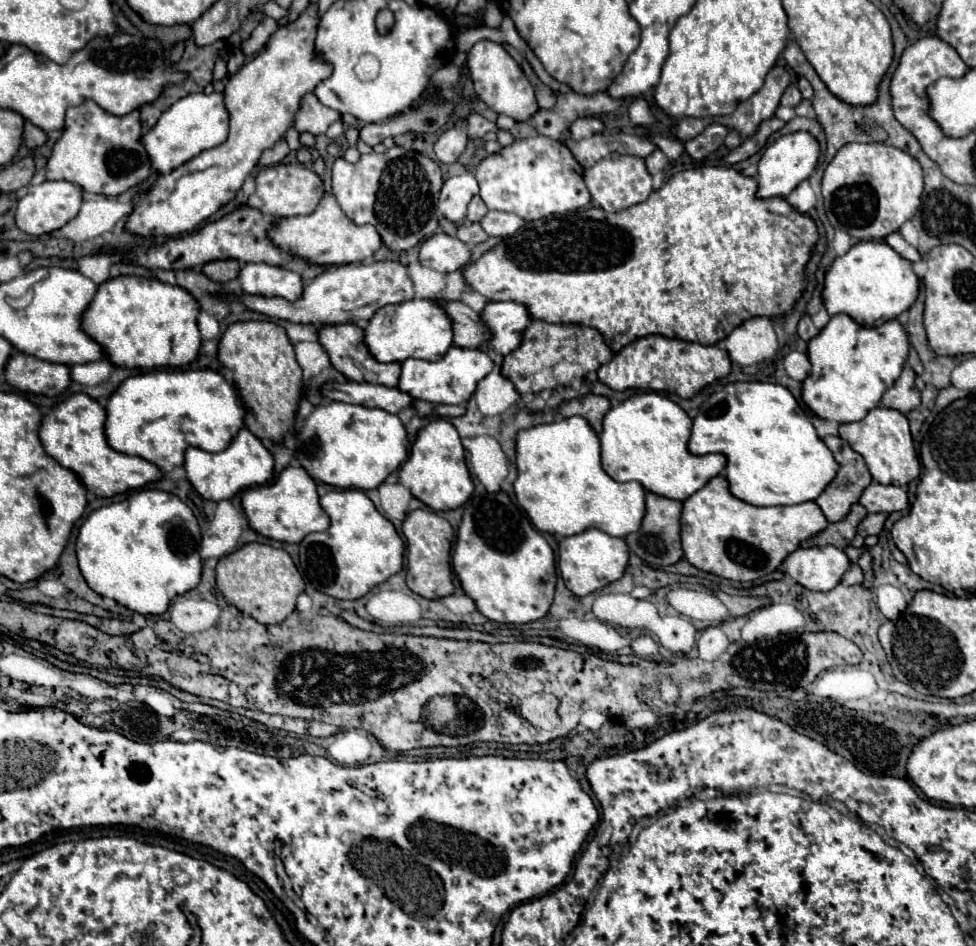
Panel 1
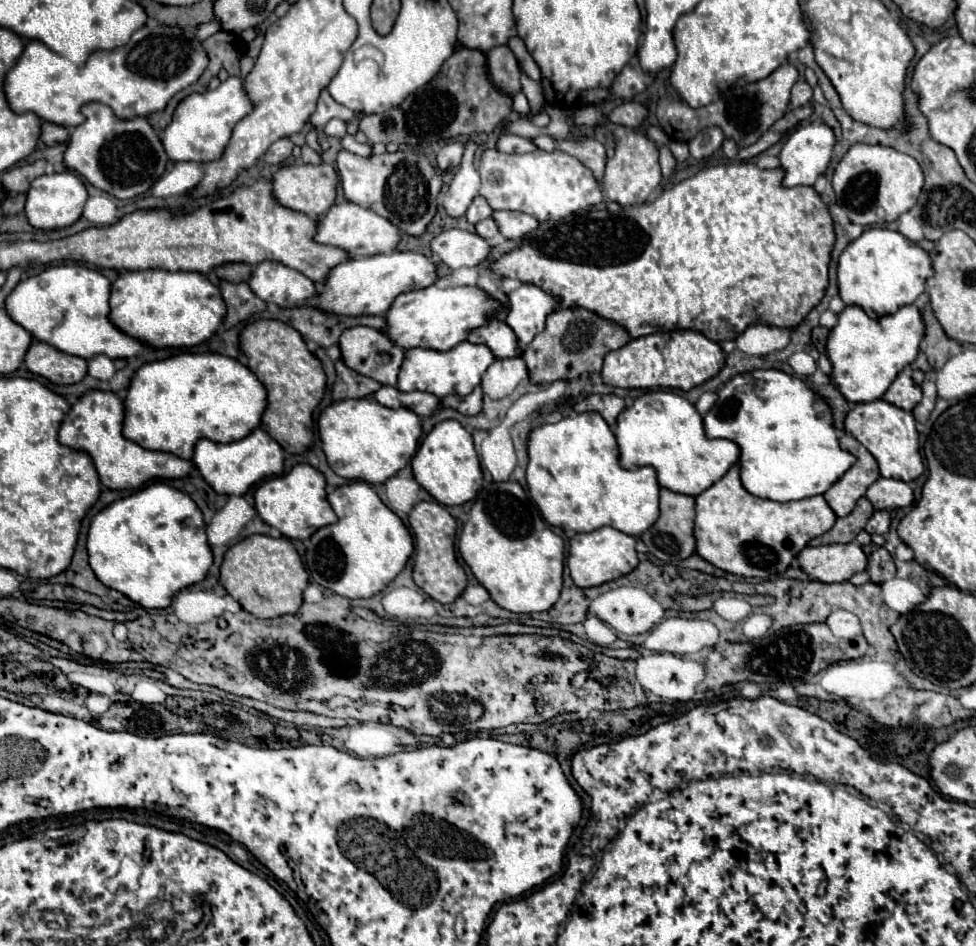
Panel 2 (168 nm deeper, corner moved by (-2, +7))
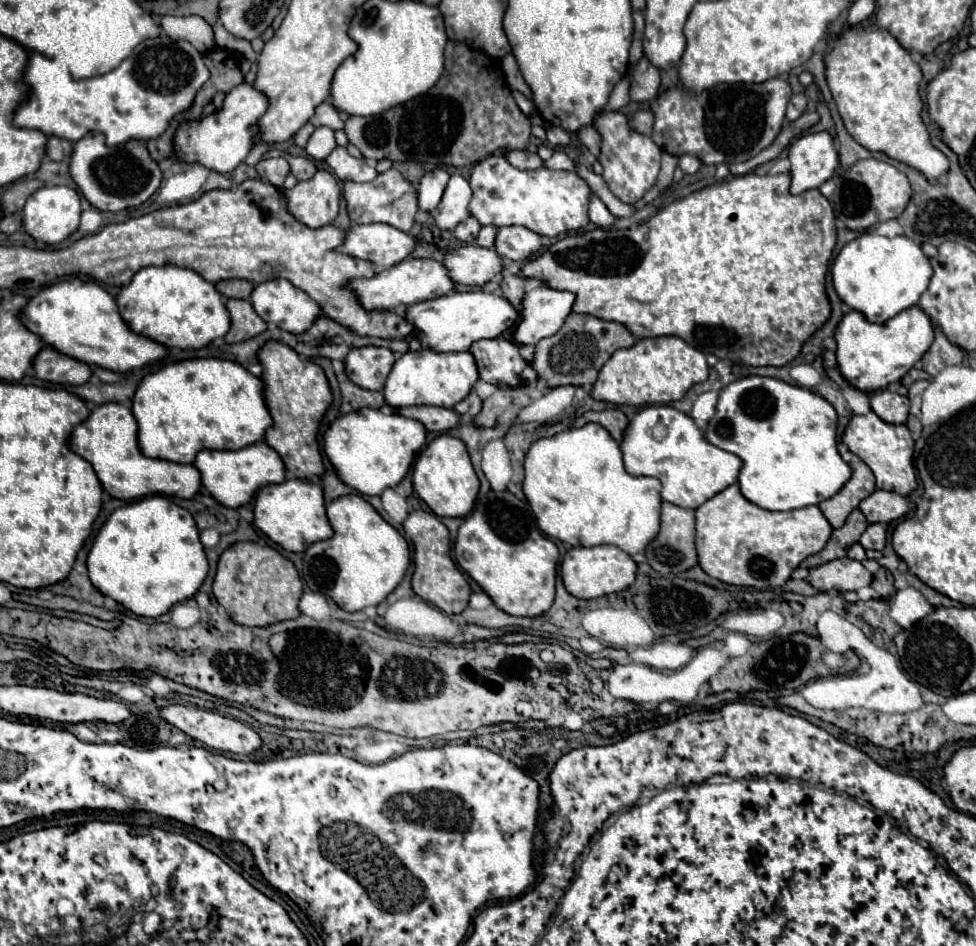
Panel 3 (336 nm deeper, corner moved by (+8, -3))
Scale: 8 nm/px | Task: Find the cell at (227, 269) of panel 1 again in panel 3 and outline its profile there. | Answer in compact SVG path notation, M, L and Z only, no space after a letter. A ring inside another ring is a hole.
M228 279L228 281L220 281L216 283L216 289L228 297L228 299L250 299L254 285L250 287L250 281L242 281L242 279Z

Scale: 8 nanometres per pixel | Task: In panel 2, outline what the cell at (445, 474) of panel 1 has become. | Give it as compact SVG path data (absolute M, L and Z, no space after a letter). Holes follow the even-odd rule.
M446 419L432 427L412 457L412 473L414 479L442 505L462 505L470 501L482 485L482 471L472 435L456 419Z

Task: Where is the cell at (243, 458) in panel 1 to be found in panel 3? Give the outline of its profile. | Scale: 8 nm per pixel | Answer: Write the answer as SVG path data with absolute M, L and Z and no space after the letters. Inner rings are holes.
M254 443L238 451L210 451L204 449L196 455L194 465L202 473L202 485L210 491L210 495L220 501L222 505L228 505L230 509L238 509L252 501L256 491L268 483L282 483L286 479L286 467L280 459L280 455L266 443Z

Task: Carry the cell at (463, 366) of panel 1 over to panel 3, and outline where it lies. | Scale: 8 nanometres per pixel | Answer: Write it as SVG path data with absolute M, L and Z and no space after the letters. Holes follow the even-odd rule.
M420 349L404 353L394 363L382 393L386 403L394 409L410 405L438 405L452 409L470 393L476 381L478 369L470 353L438 353L432 349Z

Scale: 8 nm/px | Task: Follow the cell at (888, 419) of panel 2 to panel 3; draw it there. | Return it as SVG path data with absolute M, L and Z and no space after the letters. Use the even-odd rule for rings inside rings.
M874 411L866 415L854 415L842 435L842 441L854 455L858 455L872 469L878 489L894 491L898 495L910 495L918 487L912 465L914 439L906 425L890 425L882 421Z

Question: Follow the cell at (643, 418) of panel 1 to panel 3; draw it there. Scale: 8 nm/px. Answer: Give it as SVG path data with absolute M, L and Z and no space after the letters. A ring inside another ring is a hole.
M668 405L640 409L624 431L620 449L624 453L624 467L630 475L660 479L662 499L684 509L698 509L710 497L734 485L742 469L740 457L708 443L692 417Z

